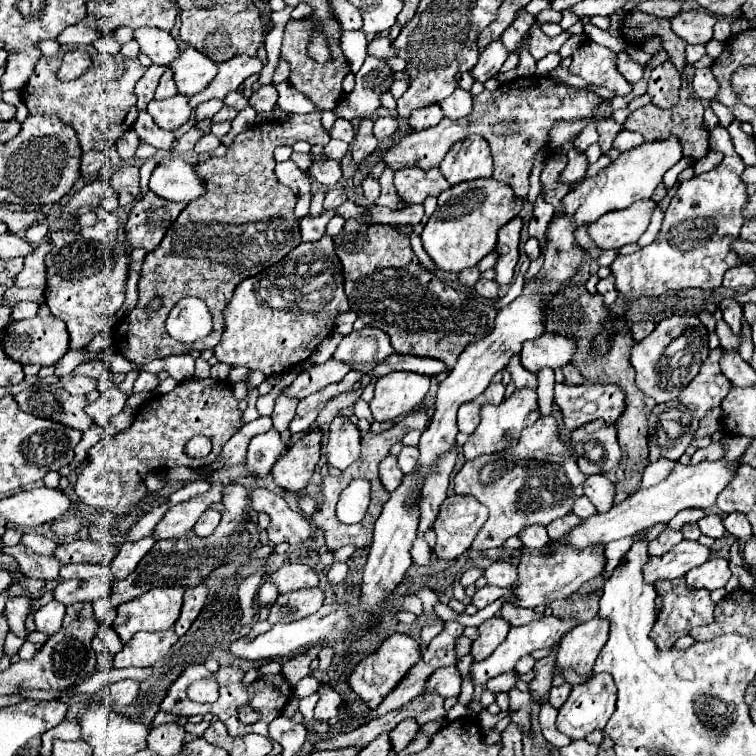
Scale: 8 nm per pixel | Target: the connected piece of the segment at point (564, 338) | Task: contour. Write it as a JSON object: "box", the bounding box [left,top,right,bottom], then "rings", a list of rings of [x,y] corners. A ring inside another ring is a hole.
{"box":[520,333,576,373],"rings":[[[544,333],[536,341],[528,341],[522,347],[520,359],[522,365],[536,373],[544,367],[558,369],[570,363],[572,355],[576,353],[576,339],[568,335],[558,335],[558,333]]]}

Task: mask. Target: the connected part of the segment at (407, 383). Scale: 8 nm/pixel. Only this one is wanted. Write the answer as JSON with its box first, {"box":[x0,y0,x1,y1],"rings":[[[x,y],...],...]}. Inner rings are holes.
{"box":[370,371,430,423],"rings":[[[394,371],[380,377],[374,385],[374,399],[370,401],[372,417],[380,423],[396,419],[418,407],[430,387],[428,375]]]}

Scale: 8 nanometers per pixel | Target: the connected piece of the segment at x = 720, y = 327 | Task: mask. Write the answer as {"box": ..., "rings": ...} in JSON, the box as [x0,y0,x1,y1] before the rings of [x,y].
{"box":[716,319,740,349],"rings":[[[724,319],[716,321],[716,335],[720,339],[720,345],[724,349],[736,349],[740,345],[740,337],[738,335],[732,335],[730,327],[724,323]]]}

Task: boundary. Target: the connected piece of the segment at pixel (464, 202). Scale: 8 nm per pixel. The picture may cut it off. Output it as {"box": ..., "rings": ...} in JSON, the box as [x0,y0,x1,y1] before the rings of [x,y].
{"box":[424,177,522,271],"rings":[[[494,177],[454,185],[438,197],[438,207],[424,225],[424,251],[442,271],[462,271],[478,265],[484,255],[494,251],[498,229],[514,219],[520,211],[522,207],[516,203],[516,193],[512,187],[504,181],[496,181]]]}

